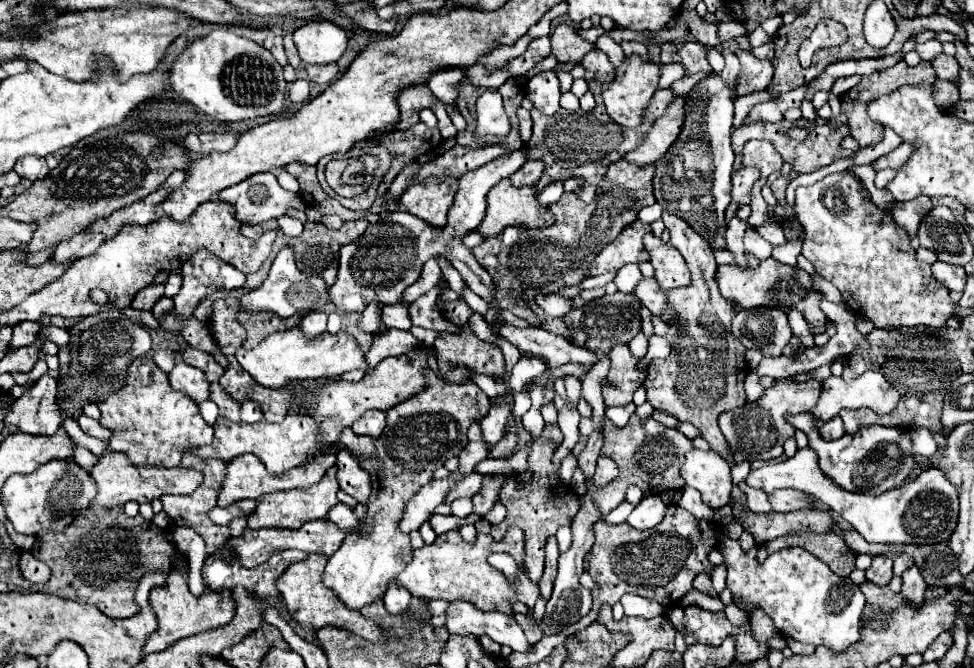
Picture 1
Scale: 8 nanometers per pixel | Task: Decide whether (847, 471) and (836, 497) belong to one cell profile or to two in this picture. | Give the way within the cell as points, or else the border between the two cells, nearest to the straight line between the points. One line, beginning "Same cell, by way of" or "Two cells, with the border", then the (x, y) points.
Two cells, with the border (809, 446), (817, 453), (819, 468), (825, 473), (827, 478), (830, 478), (836, 485), (844, 488), (847, 492), (872, 495)

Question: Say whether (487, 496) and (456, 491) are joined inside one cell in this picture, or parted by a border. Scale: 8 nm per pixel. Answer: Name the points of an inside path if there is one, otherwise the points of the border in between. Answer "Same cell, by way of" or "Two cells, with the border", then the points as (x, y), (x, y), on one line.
Two cells, with the border (472, 497), (475, 496), (477, 492), (479, 492), (480, 487), (482, 487), (483, 485), (483, 482), (486, 479), (491, 478), (491, 476)

